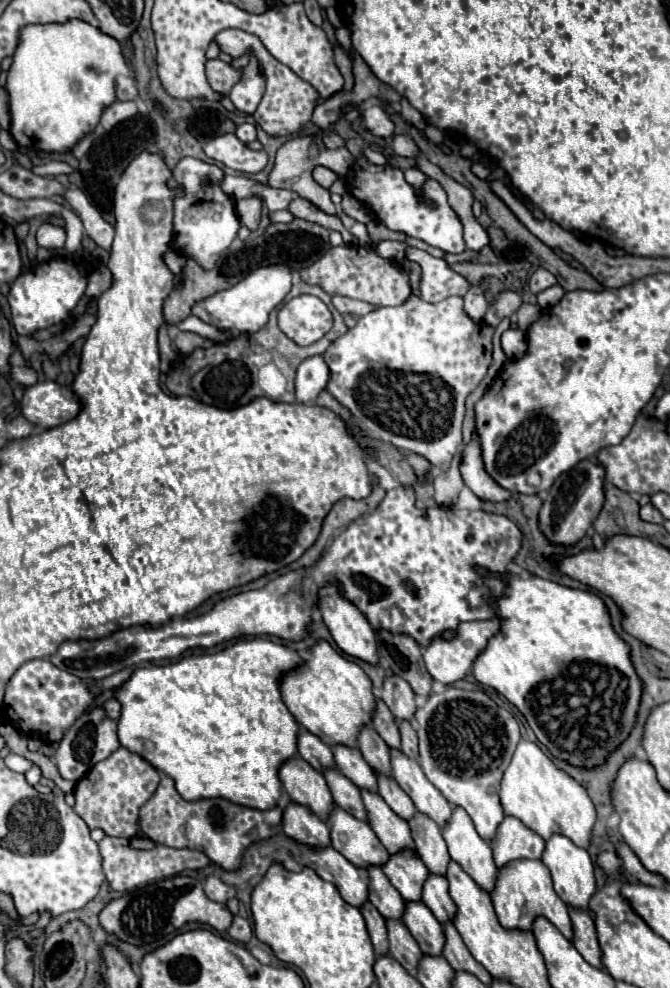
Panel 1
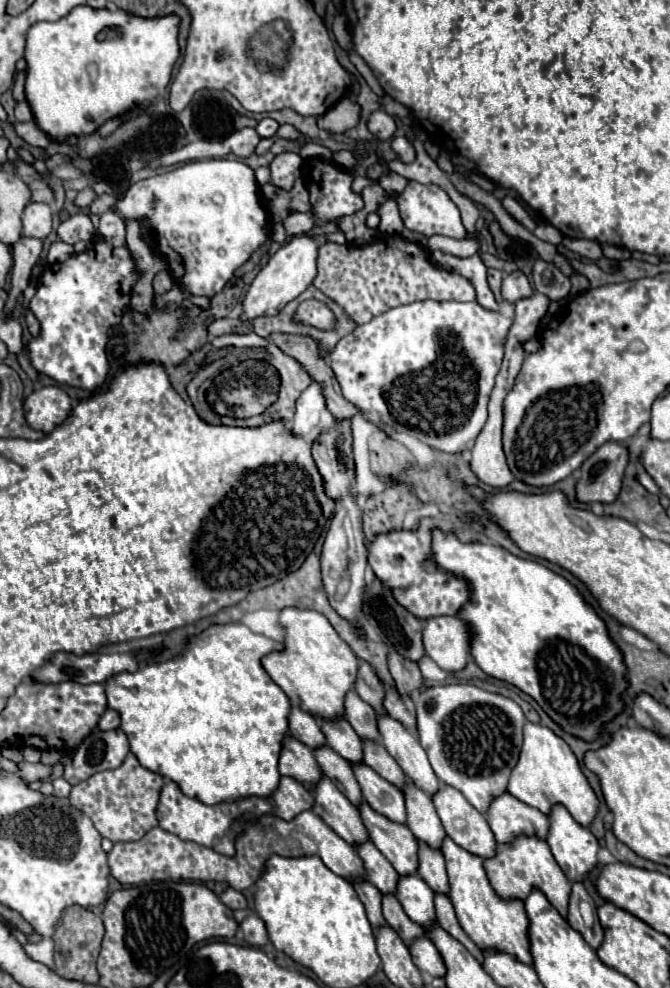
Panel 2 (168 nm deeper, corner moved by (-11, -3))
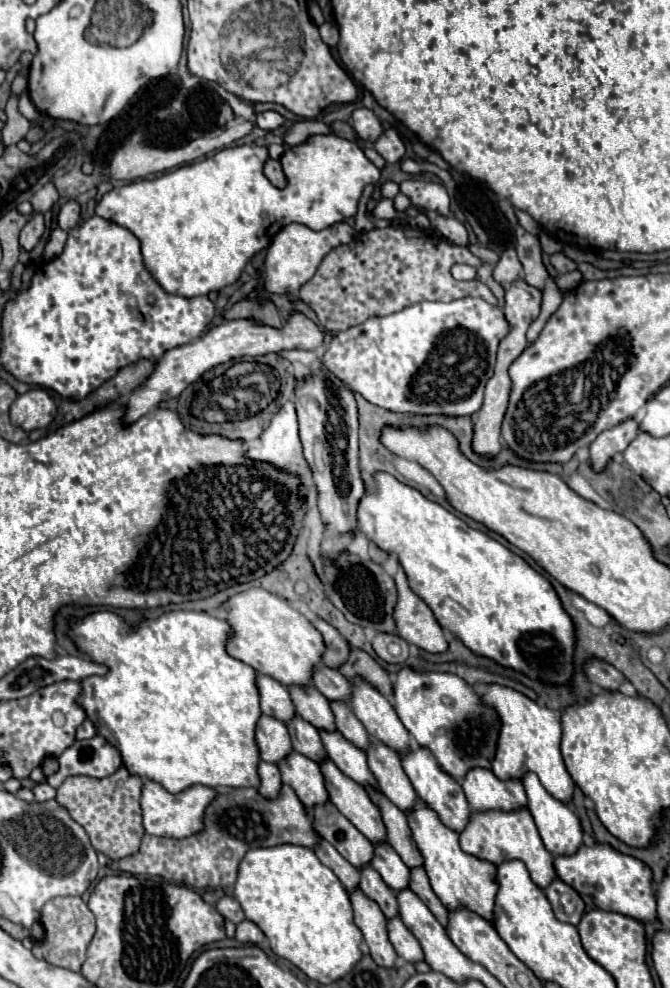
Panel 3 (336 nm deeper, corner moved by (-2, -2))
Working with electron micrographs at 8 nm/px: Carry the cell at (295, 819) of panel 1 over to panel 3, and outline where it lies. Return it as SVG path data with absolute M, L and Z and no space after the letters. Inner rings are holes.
M260 762L258 774L260 774L260 780L262 780L258 792L268 800L276 798L280 794L280 786L282 786L282 776L280 776L278 766L270 764L270 762Z

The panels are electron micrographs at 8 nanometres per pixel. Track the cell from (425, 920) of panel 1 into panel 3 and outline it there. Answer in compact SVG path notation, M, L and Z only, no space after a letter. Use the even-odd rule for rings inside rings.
M376 844L372 868L394 892L402 892L410 886L410 868L402 862L390 844Z

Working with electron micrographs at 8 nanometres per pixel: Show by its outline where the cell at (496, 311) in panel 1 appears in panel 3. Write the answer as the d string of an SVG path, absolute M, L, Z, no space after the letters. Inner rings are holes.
M514 248L504 250L500 256L500 262L494 268L494 280L506 288L520 278L520 272L522 272L522 264L516 256L516 250Z

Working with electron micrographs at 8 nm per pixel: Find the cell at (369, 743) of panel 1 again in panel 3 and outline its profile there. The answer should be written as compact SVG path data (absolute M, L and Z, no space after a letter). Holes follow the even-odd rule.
M324 664L314 668L314 686L318 692L322 692L330 702L346 702L352 700L352 686L350 682L338 672Z

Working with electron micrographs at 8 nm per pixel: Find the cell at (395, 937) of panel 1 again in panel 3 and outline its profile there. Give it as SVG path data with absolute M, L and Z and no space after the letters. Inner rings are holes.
M364 866L360 870L360 890L370 898L374 900L382 914L390 920L390 918L398 918L398 900L396 900L396 894L382 882L382 876L372 868L372 866Z

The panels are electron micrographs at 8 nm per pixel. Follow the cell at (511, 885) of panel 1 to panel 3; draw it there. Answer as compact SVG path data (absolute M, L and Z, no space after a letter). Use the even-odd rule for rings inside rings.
M526 808L518 812L496 812L496 810L484 812L484 814L472 812L472 818L466 830L460 834L460 846L464 852L480 860L486 860L494 866L500 866L506 860L522 860L530 872L532 882L542 890L548 888L550 882L556 878L554 856L544 848L538 828Z

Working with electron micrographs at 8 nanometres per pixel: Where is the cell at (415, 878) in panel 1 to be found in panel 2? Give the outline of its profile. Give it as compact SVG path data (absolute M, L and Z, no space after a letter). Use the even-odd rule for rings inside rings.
M367 801L359 803L359 813L373 845L389 859L399 875L411 875L417 871L417 841L407 825L395 823L385 815L379 815Z

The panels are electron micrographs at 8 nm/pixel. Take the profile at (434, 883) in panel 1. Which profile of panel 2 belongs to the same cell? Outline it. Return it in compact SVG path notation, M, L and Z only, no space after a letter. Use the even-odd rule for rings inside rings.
M419 843L419 867L417 873L419 877L437 893L447 893L449 883L447 883L447 871L445 871L445 859L441 851L435 851L433 847L427 847L427 843Z

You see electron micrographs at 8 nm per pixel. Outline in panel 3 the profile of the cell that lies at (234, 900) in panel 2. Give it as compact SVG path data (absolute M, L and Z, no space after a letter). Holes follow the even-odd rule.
M222 896L218 902L216 902L216 910L226 918L226 920L232 920L234 924L242 922L246 916L244 916L244 910L240 908L240 904L232 898L232 896Z

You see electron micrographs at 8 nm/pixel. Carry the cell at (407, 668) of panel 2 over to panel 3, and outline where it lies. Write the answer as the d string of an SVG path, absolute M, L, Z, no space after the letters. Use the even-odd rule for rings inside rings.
M378 634L374 640L372 640L372 648L374 652L388 664L404 664L406 658L408 658L408 644L398 636L398 634ZM390 644L398 644L400 646L400 654L394 656L390 652Z

